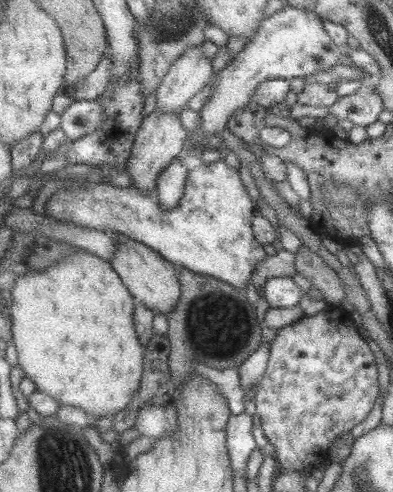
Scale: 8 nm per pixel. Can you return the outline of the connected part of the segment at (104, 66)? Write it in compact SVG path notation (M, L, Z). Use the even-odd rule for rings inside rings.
M109 50L101 56L95 70L92 70L85 79L77 82L73 87L73 100L96 100L107 87L109 81L109 67L111 67L111 54Z

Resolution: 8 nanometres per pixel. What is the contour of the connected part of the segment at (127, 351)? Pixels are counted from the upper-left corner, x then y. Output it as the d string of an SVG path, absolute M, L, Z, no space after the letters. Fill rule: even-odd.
M82 249L76 250L74 254L65 256L60 262L52 266L39 269L37 271L29 271L22 276L17 276L11 292L11 302L9 304L10 316L12 317L11 336L12 343L15 345L17 352L18 365L24 376L33 381L35 390L41 391L53 397L60 405L69 405L83 410L87 414L91 414L94 418L115 414L121 408L127 406L127 403L135 396L135 391L139 387L139 381L142 375L142 355L144 348L140 344L135 332L133 322L133 302L131 294L125 289L116 272L111 268L110 264L104 262L101 258L87 253Z

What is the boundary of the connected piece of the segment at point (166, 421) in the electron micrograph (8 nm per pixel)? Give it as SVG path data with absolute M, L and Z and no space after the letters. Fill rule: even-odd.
M145 403L137 411L133 427L143 436L161 439L171 435L175 425L177 425L177 412L171 404L161 406Z

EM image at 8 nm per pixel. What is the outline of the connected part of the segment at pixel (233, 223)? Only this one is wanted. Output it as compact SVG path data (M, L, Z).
M219 159L216 162L203 162L201 165L194 167L189 171L189 176L185 181L184 193L182 194L181 200L175 203L173 207L169 207L166 210L165 207L159 205L159 201L157 201L157 196L155 195L155 191L145 192L139 189L135 189L132 187L117 187L109 185L108 182L102 183L89 183L89 185L85 185L85 187L65 187L65 190L61 191L60 189L53 193L49 199L45 201L47 204L44 212L59 221L66 221L67 223L75 224L76 226L81 226L84 228L89 228L92 230L103 231L103 232L114 232L123 234L136 242L142 243L144 246L150 247L151 250L157 252L162 258L165 258L165 261L168 261L175 267L185 267L187 270L194 272L196 274L208 275L209 277L215 278L216 280L225 282L229 284L232 288L246 293L245 285L250 281L253 275L253 270L257 267L265 258L268 256L263 250L262 246L259 245L252 236L251 231L251 220L254 218L256 214L256 210L254 209L253 204L251 204L251 200L249 199L249 194L247 193L245 187L243 186L243 182L239 177L239 173L236 169L231 168L224 160Z

